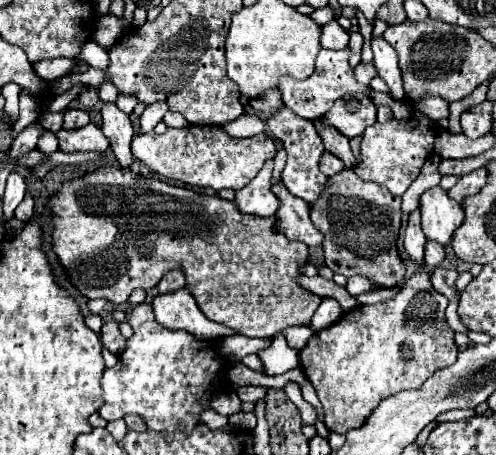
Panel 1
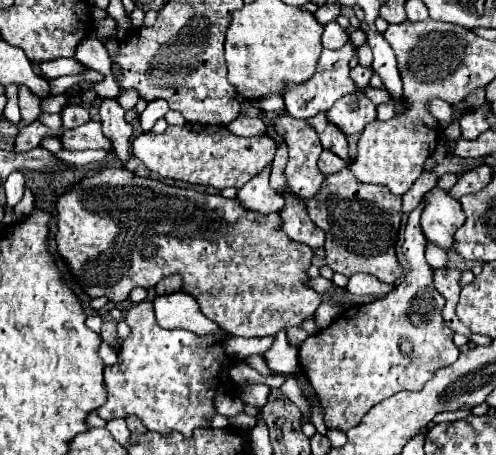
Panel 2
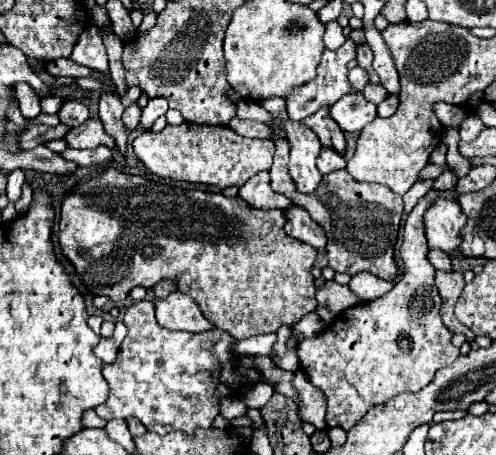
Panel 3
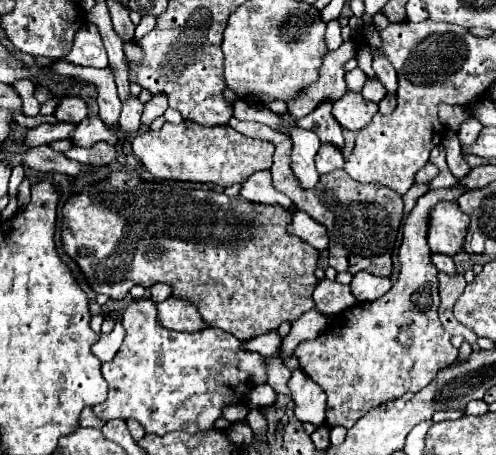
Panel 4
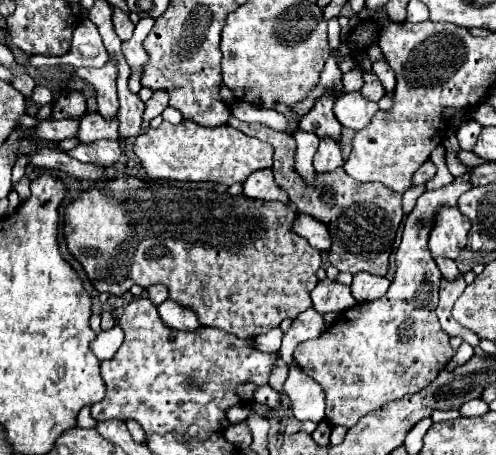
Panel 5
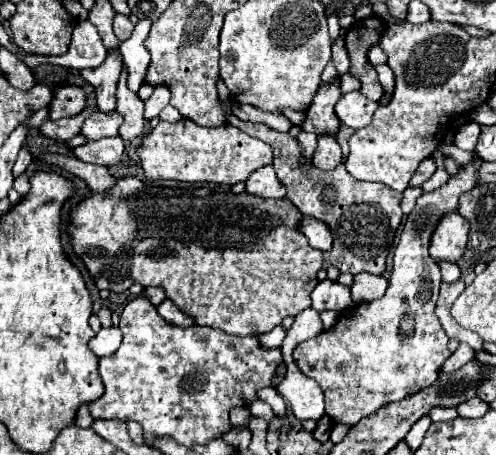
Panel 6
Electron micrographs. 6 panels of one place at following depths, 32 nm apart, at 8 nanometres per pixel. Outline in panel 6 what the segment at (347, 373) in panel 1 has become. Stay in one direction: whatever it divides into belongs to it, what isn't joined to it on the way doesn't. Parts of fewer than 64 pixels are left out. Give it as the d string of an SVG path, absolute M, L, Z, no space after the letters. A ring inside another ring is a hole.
M474 156L446 184L416 200L414 210L404 222L400 244L394 250L394 268L382 298L356 304L340 316L336 326L294 348L294 362L304 376L318 382L326 396L326 414L334 422L356 424L380 406L428 388L438 378L440 366L450 356L450 350L448 336L434 314L440 290L440 266L430 258L428 248L440 218L456 212L460 196L480 184L480 166L480 156Z

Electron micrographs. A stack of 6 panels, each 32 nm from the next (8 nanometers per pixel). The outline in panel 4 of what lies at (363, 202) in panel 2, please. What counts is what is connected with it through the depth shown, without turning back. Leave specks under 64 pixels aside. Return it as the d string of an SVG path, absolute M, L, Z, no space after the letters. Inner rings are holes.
M232 118L228 124L234 130L242 132L244 136L268 140L276 146L274 164L270 168L274 188L284 192L294 202L296 208L308 212L316 222L326 226L330 236L330 248L328 248L330 266L334 266L338 272L356 274L360 270L366 270L376 276L390 276L394 242L396 242L396 234L402 220L400 194L392 192L390 188L382 184L360 184L354 178L350 178L342 168L330 174L322 174L316 188L312 188L312 192L304 192L304 188L296 184L296 176L292 176L292 168L290 168L292 140L288 140L288 134L272 130L266 124L240 122L238 118Z

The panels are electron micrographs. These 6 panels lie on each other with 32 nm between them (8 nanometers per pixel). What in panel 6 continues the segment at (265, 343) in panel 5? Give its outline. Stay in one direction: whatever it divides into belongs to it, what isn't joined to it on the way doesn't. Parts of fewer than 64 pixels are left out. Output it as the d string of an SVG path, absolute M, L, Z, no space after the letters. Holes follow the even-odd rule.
M276 326L274 330L262 334L260 336L260 342L262 342L264 348L278 348L284 338L286 338L286 328L284 326Z

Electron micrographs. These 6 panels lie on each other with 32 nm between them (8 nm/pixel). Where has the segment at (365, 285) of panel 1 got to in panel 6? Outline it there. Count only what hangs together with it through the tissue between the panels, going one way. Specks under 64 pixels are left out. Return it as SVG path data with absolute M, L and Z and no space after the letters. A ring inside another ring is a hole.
M356 274L352 284L352 300L356 304L372 302L376 298L382 298L388 288L388 280L384 276L372 276L372 274Z

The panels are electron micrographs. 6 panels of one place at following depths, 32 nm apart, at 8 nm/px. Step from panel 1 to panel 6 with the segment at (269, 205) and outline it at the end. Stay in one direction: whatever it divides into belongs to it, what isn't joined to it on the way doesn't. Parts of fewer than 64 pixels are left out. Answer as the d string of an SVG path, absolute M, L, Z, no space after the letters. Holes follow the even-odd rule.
M272 164L252 172L252 176L246 180L246 192L256 194L256 196L264 196L264 198L282 198L282 196L286 196L284 184L280 184Z

